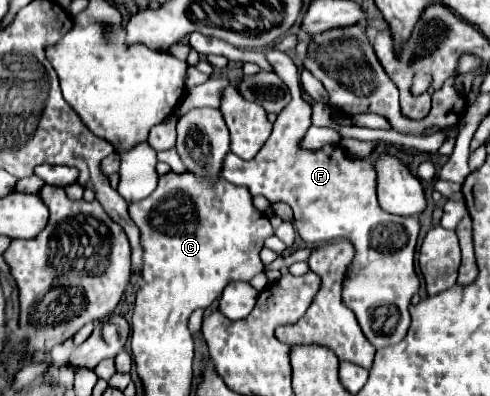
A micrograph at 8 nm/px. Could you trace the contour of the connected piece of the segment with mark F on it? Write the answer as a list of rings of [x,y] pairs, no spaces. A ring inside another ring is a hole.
[[[272,50],[266,58],[288,86],[291,101],[278,113],[274,131],[258,155],[244,161],[234,153],[228,153],[224,159],[224,173],[220,173],[220,177],[232,185],[248,187],[252,195],[264,195],[268,201],[288,203],[294,209],[296,231],[306,243],[322,243],[340,237],[348,239],[356,253],[346,269],[342,301],[354,311],[362,333],[376,349],[394,345],[404,339],[408,331],[408,305],[420,287],[414,270],[420,219],[400,217],[380,209],[376,199],[374,167],[370,161],[354,159],[336,145],[326,145],[316,151],[302,147],[302,139],[310,127],[308,115],[312,115],[312,107],[302,101],[300,73],[284,52]],[[274,56],[278,56],[278,64],[274,64]]]

